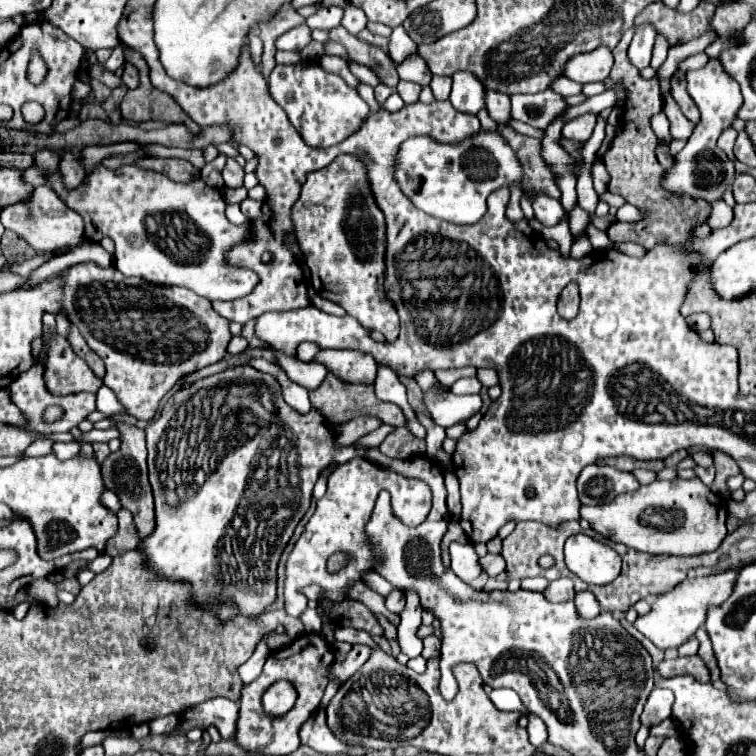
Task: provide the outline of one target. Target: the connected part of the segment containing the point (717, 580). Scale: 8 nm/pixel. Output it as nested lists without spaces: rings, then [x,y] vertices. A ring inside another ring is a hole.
[[[738,570],[722,572],[722,574],[714,574],[714,576],[706,576],[706,578],[684,580],[674,590],[656,596],[652,600],[652,610],[646,616],[640,616],[634,622],[634,626],[648,640],[652,640],[658,648],[664,648],[664,650],[678,648],[682,642],[686,642],[690,636],[694,636],[694,632],[698,630],[698,626],[704,624],[708,606],[712,606],[712,604],[718,606],[718,604],[722,604],[730,596],[736,576],[738,576]]]

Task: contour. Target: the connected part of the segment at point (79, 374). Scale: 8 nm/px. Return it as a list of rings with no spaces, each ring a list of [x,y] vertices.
[[[54,332],[46,344],[44,382],[50,394],[65,396],[79,392],[97,393],[103,385],[88,364],[74,354],[68,340]]]

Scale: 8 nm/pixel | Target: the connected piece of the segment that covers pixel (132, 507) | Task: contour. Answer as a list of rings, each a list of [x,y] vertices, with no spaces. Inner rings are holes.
[[[120,424],[116,428],[120,432],[122,446],[120,446],[118,452],[112,452],[104,460],[102,476],[104,476],[106,488],[118,494],[118,498],[122,502],[122,508],[126,508],[134,514],[134,522],[136,522],[136,528],[138,528],[140,538],[142,538],[154,528],[154,502],[152,502],[152,490],[150,490],[150,484],[148,484],[148,470],[146,470],[144,430],[140,430],[136,426],[126,426],[126,424]]]

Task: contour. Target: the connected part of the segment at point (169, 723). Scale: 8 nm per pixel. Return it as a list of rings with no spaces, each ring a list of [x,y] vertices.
[[[172,714],[172,716],[166,716],[166,718],[158,718],[158,720],[152,720],[148,722],[150,726],[150,734],[168,734],[176,728],[178,724],[178,714]]]

